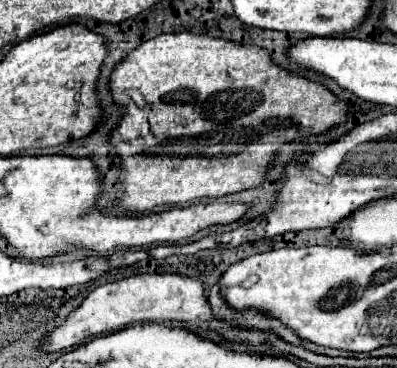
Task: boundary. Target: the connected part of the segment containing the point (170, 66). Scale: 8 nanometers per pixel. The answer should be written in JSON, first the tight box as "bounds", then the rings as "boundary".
{"bounds":[108,32,346,214],"boundary":[[[180,32],[180,34],[160,34],[152,40],[142,42],[136,50],[128,52],[124,60],[120,60],[112,74],[110,74],[110,94],[114,98],[114,104],[120,108],[122,118],[118,122],[118,126],[110,132],[108,144],[116,150],[116,158],[120,162],[120,176],[122,180],[118,182],[124,192],[118,198],[118,206],[124,212],[132,212],[132,214],[148,214],[154,212],[162,206],[172,206],[172,204],[186,204],[186,202],[196,202],[200,198],[218,198],[224,194],[232,194],[232,192],[240,192],[246,188],[254,188],[260,184],[262,180],[262,170],[264,166],[272,160],[272,154],[280,150],[282,142],[288,140],[296,140],[296,138],[306,138],[306,136],[316,136],[326,132],[328,128],[340,124],[346,120],[346,102],[338,100],[336,96],[332,96],[322,84],[314,84],[298,74],[292,74],[280,66],[276,66],[268,52],[252,46],[252,44],[234,44],[230,40],[222,40],[222,38],[210,38],[208,34],[196,36],[190,32]]]}

